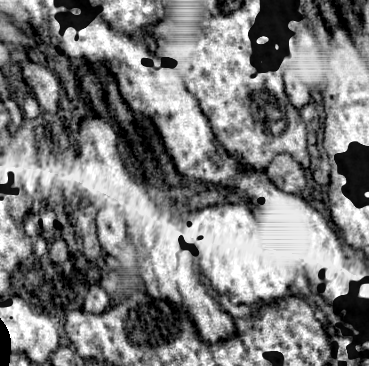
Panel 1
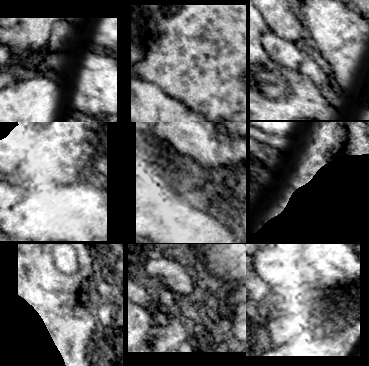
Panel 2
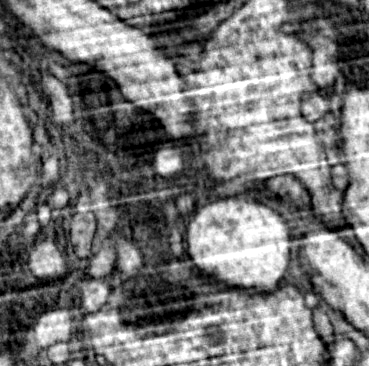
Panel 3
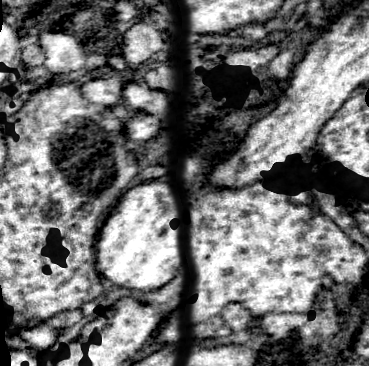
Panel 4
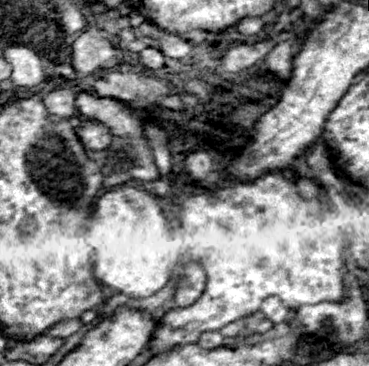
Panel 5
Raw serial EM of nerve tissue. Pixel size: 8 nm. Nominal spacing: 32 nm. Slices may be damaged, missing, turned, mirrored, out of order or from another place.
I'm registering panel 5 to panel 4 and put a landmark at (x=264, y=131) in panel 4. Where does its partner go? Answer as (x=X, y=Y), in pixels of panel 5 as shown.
(x=270, y=124)

